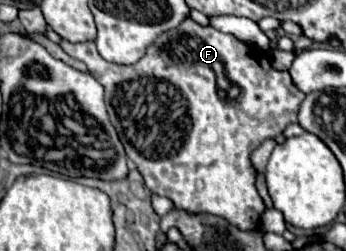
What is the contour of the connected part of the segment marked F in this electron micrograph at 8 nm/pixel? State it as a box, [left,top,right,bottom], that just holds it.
[60,18,304,230]

